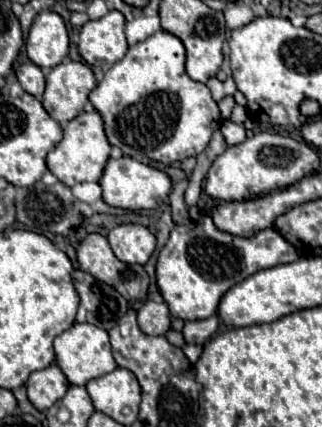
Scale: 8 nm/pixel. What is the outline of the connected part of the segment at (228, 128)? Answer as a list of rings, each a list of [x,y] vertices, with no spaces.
[[[225,121],[221,125],[221,133],[223,133],[223,139],[225,143],[231,147],[231,145],[237,145],[237,143],[243,143],[247,139],[245,135],[245,129],[233,121]]]

